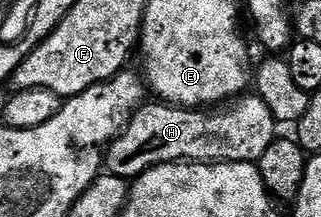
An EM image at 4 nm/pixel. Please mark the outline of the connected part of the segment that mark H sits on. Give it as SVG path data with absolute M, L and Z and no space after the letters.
M241 94L234 102L225 103L215 110L199 108L178 108L163 102L145 103L132 113L127 124L120 129L115 140L108 145L106 168L113 176L120 176L129 182L159 164L178 164L181 162L207 162L209 164L233 164L258 162L266 150L278 139L278 125L270 114L270 108L262 98L255 94Z

